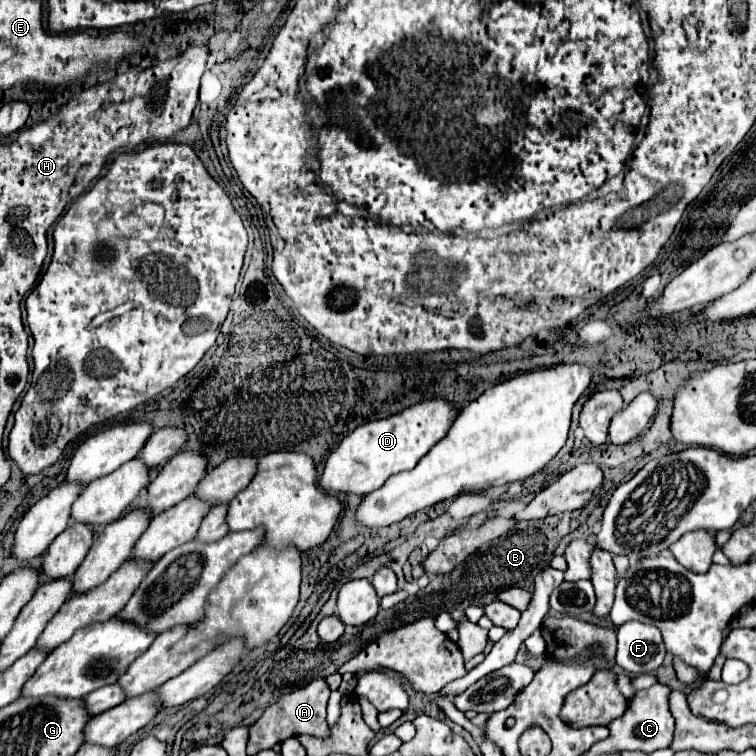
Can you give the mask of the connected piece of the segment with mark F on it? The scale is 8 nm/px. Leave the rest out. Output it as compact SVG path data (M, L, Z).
M628 621L618 627L618 651L616 663L628 673L650 673L664 661L666 647L656 627Z

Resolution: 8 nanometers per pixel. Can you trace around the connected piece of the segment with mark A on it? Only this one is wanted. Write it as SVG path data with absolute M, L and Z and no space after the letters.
M314 679L306 687L284 695L280 701L272 703L264 715L250 727L248 733L248 747L246 753L254 755L262 749L272 749L276 743L286 741L288 737L298 737L302 733L314 737L328 737L328 723L326 723L326 705L328 705L330 689L324 679Z

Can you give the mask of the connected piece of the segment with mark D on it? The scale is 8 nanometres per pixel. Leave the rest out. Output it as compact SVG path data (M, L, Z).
M432 399L412 405L398 415L360 425L350 435L346 435L340 445L330 453L324 473L320 477L320 487L328 493L342 491L368 495L370 491L380 489L388 477L412 469L448 433L452 421L452 403Z

